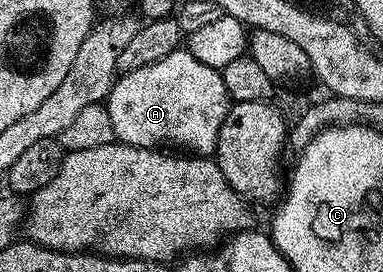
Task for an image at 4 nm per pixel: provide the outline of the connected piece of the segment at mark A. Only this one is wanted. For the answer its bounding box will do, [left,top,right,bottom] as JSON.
[106,48,230,156]

